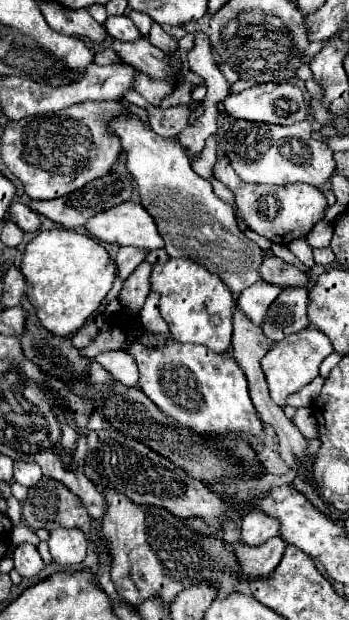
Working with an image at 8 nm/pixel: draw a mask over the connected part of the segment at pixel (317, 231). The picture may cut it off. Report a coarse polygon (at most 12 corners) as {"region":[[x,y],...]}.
{"region":[[317,222],[307,236],[313,248],[329,246],[333,224]]}

